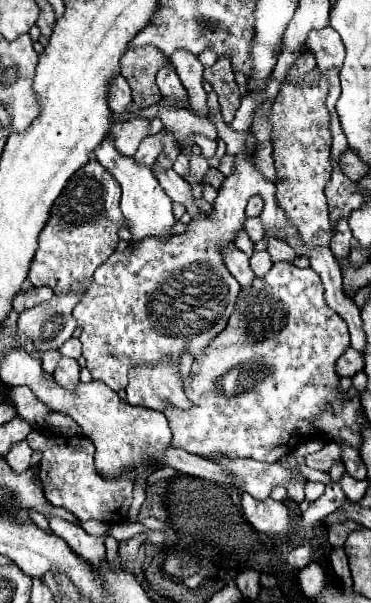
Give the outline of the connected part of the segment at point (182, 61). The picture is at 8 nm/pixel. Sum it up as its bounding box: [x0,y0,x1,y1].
[169,48,208,117]

